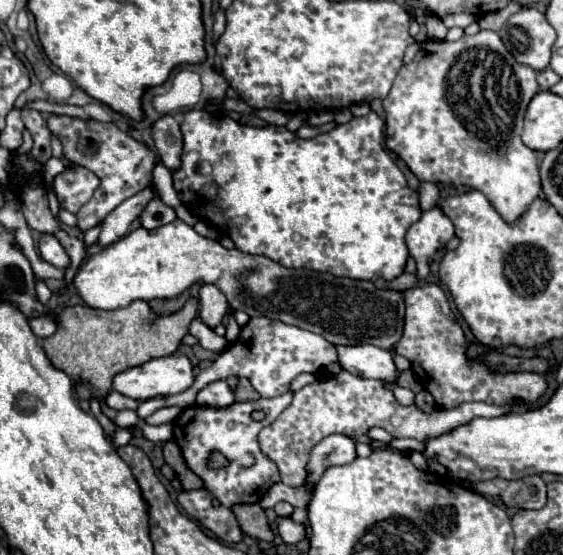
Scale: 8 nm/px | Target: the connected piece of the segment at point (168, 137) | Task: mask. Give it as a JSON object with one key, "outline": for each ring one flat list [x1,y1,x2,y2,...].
{"outline":[[172,114,158,118,152,124,150,134,166,168,176,170,180,166,180,152,182,152,182,132,178,120]]}

